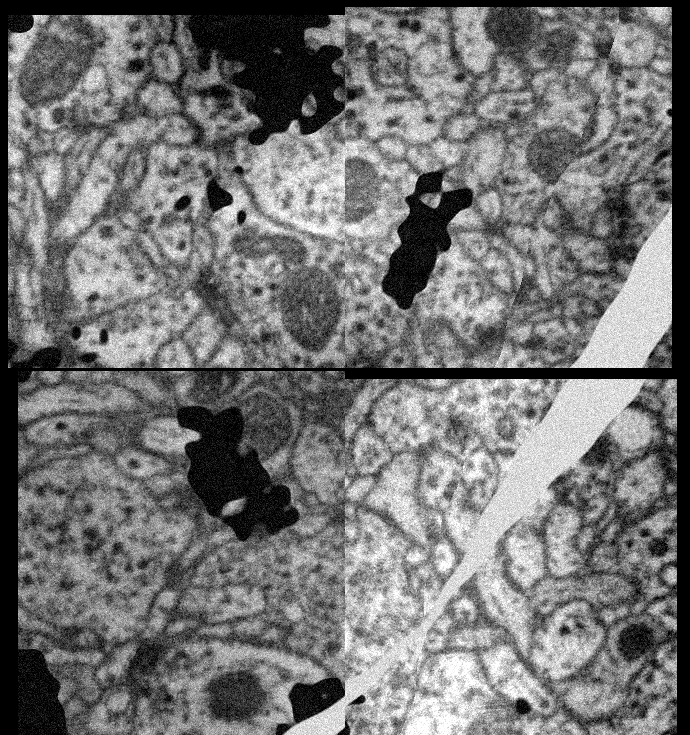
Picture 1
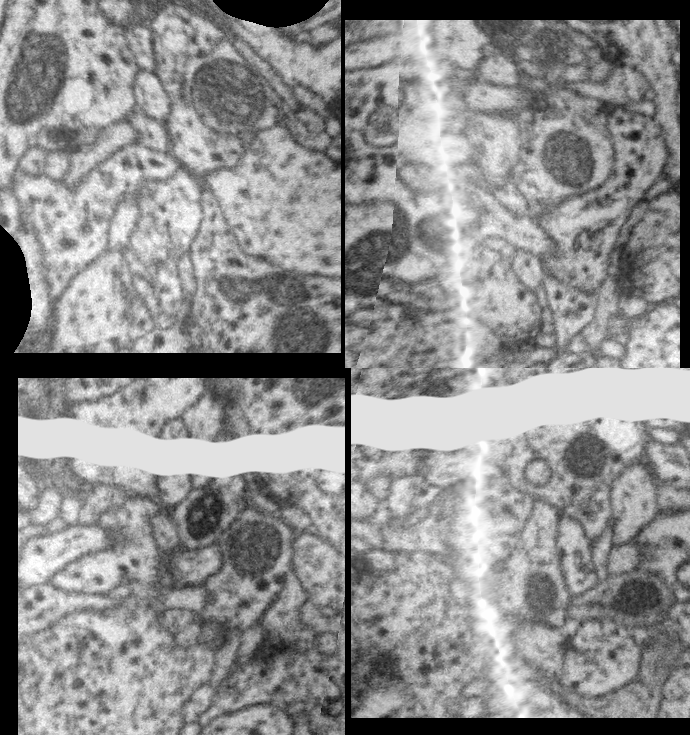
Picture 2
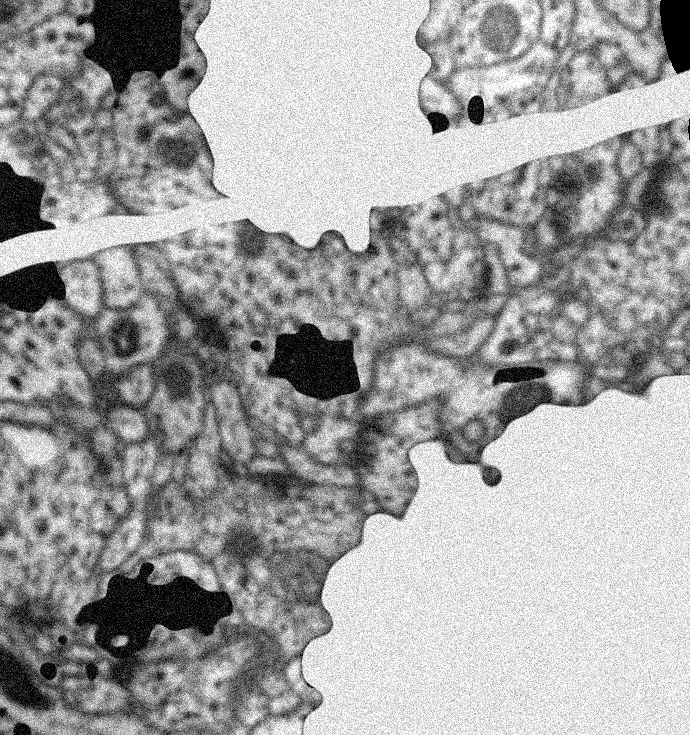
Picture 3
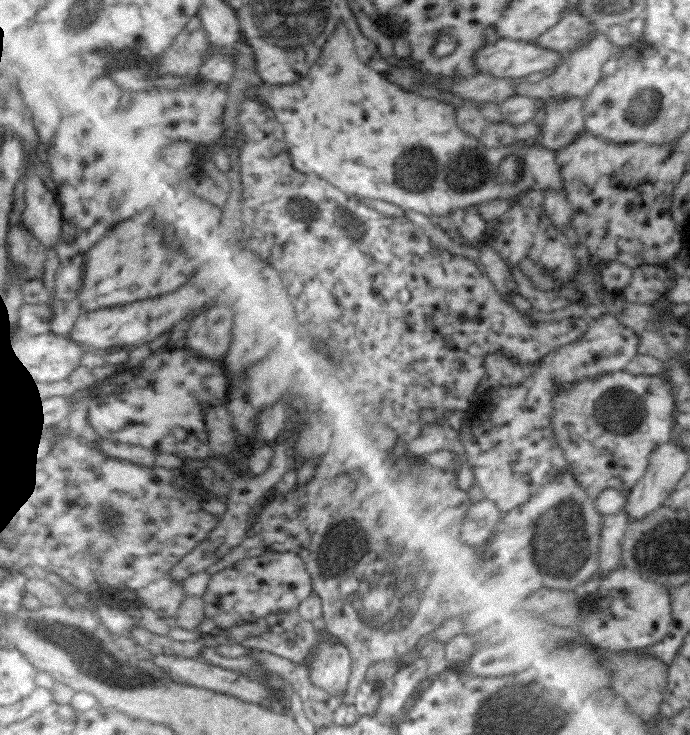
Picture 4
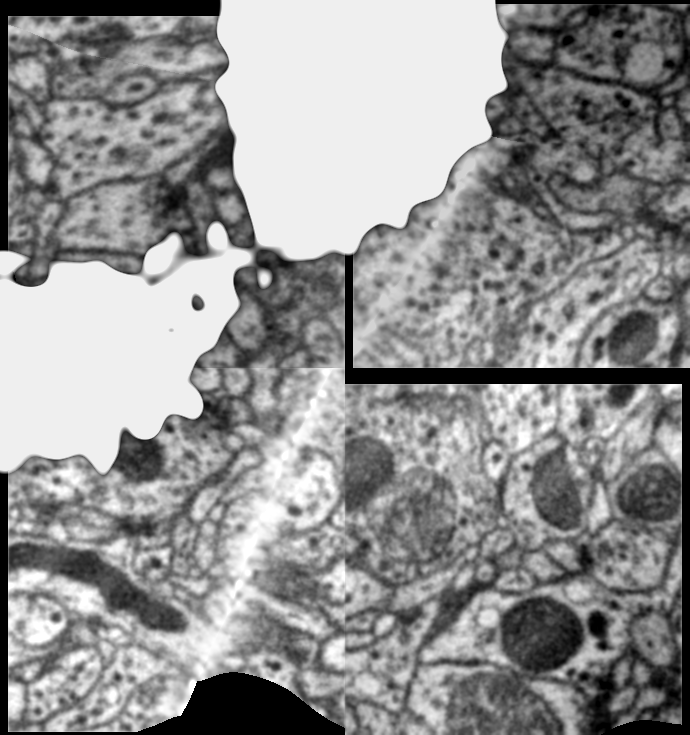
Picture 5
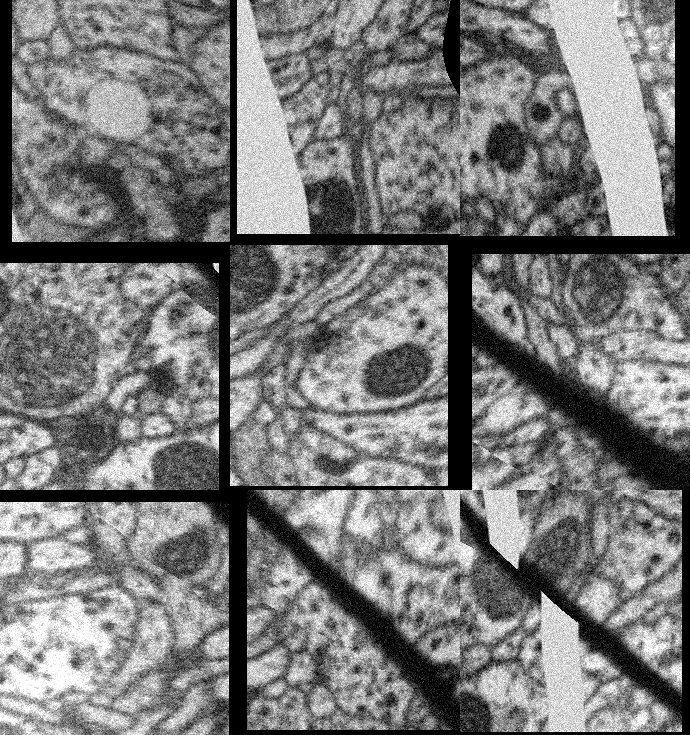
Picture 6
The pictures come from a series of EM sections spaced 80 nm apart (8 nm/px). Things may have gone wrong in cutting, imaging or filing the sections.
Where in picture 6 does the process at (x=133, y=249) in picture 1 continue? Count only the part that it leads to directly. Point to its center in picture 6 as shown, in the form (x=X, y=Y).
(x=25, y=507)

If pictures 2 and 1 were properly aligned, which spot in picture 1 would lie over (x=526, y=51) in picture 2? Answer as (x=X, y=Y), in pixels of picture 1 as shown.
(x=530, y=56)

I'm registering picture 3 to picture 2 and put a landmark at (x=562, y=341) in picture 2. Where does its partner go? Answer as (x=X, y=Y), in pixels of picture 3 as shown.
(x=509, y=301)

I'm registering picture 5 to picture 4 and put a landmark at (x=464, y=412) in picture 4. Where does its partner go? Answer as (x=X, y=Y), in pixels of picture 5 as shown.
(x=495, y=341)

